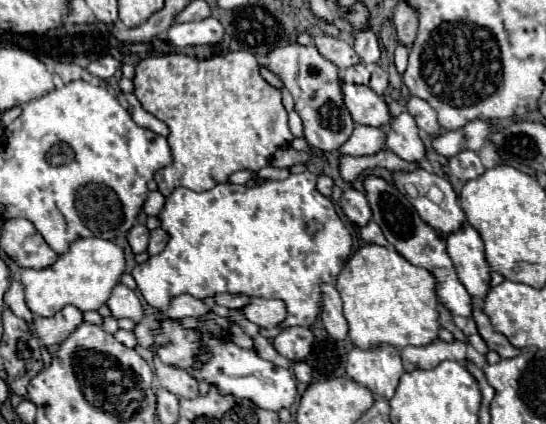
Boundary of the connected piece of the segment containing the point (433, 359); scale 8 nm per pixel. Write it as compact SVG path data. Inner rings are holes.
M432 340L428 346L404 346L402 348L402 362L406 372L418 370L418 368L436 368L444 360L456 360L466 362L466 344L460 340L444 342L444 340Z

